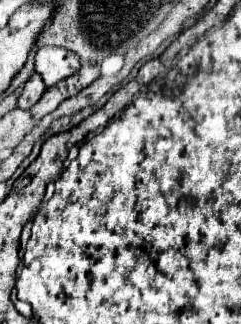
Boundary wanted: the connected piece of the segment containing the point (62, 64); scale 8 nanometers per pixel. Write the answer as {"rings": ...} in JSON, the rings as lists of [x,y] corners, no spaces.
{"rings":[[[40,47],[36,51],[36,73],[44,79],[46,87],[70,77],[80,69],[76,53],[62,47]]]}

